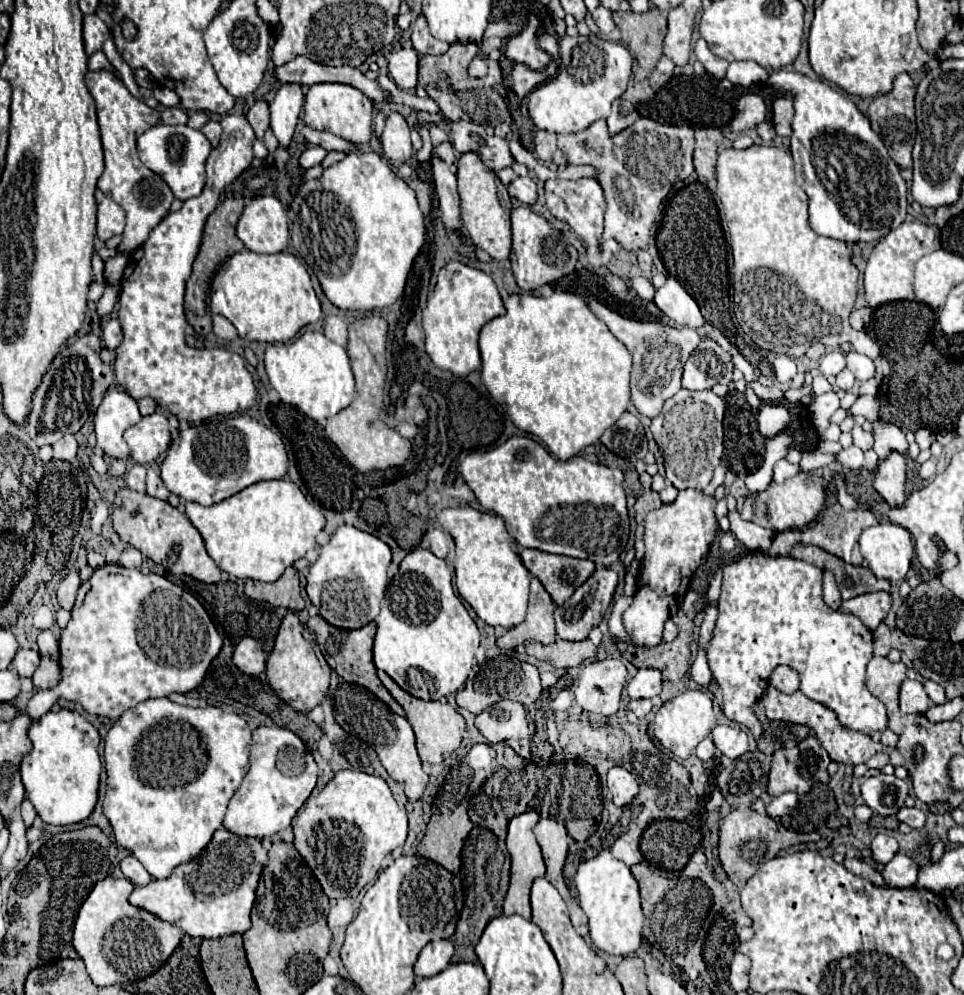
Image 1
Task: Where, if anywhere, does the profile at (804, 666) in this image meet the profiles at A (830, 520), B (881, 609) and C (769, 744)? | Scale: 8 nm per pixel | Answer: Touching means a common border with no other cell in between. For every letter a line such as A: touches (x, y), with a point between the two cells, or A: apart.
A: touches (776, 555)
B: touches (856, 617)
C: touches (758, 719)

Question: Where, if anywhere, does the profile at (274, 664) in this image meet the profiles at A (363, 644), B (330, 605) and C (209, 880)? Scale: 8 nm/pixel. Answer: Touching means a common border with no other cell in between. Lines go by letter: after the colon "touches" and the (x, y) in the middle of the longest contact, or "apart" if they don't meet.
A: touches (328, 664)
B: apart
C: apart

